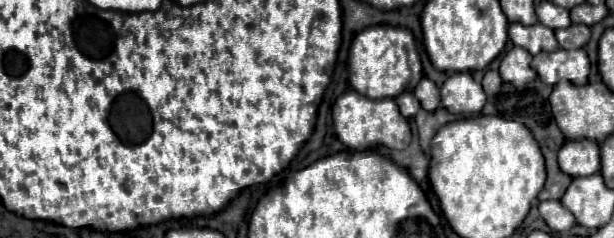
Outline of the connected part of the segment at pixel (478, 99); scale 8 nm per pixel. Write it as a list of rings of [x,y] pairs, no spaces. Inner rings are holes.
[[[455,72],[441,86],[441,104],[451,114],[479,114],[485,106],[485,92],[469,72]]]

